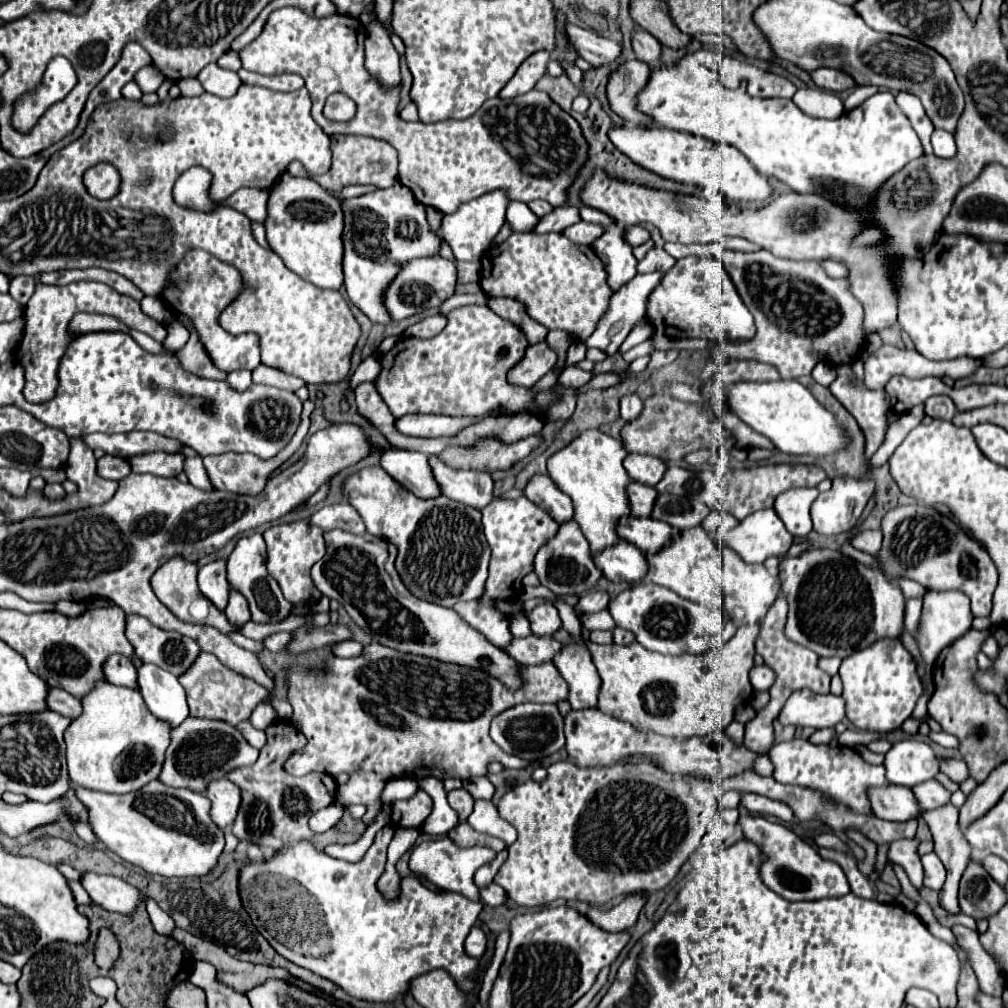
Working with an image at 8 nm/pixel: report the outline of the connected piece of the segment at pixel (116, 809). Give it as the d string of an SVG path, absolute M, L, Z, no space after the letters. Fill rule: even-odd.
M158 780L148 782L144 788L132 792L132 794L104 794L96 790L86 790L86 788L76 788L76 796L84 802L88 808L88 822L94 830L94 834L106 844L108 850L118 854L122 860L140 866L148 874L158 874L158 876L206 876L210 874L218 858L224 850L224 832L212 824L210 818L210 800L204 794L186 790L186 788L170 788L164 786Z

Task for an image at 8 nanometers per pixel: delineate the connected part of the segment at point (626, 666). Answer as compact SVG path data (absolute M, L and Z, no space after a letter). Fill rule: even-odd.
M740 626L728 648L716 654L664 656L640 644L594 644L584 642L602 678L598 708L618 720L630 722L640 732L656 732L672 738L708 736L724 730L744 698L752 696L748 672L754 666L754 640L758 626ZM704 664L704 668L700 668Z

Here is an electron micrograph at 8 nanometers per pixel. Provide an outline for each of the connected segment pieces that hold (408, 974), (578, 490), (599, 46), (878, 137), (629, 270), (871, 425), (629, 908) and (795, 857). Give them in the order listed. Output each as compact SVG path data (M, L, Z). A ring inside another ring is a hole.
M392 826L376 832L374 844L356 864L330 858L328 854L318 852L310 842L298 842L294 846L288 846L264 864L250 862L242 868L240 874L240 898L252 918L252 924L286 960L338 984L346 994L358 1000L402 1000L406 994L410 994L412 980L432 970L448 972L464 994L474 992L478 988L476 972L480 968L480 958L466 956L462 944L468 930L475 925L483 903L468 902L456 892L432 892L424 888L416 876L402 876L400 892L396 898L382 896L382 892L378 890L378 880L384 874L386 849L392 840L392 834ZM326 926L330 936L330 950L326 950Z
M586 430L548 460L548 476L574 502L574 520L590 542L592 554L602 552L612 544L620 544L620 536L616 536L616 520L620 520L620 516L630 516L626 488L632 480L622 466L626 454L628 452L620 440L600 430Z
M566 24L566 32L578 50L578 54L590 62L594 68L606 66L614 62L622 54L622 44L612 38L604 38L600 34L594 34L590 30L578 28L574 24Z
M700 50L674 66L652 70L638 108L650 114L658 126L738 148L760 174L784 182L798 194L818 194L856 212L870 212L874 194L884 180L924 154L916 132L890 92L876 92L836 120L810 118L792 100L752 98L742 88L724 88L718 82L718 62L716 52Z
M590 206L580 208L580 218L584 222L600 224L604 228L604 234L594 240L592 248L606 264L610 288L618 290L622 284L626 284L636 276L636 258L632 254L632 246L624 240L626 230L620 228L620 224L612 220L612 216Z
M840 364L840 366L836 366L836 380L830 384L830 390L844 404L844 408L858 420L860 428L864 430L866 452L868 452L866 456L870 458L880 448L880 444L884 442L884 436L886 436L886 428L888 428L886 414L890 410L888 392L886 390L870 390L870 388L866 388L864 382L860 378L856 378L856 374L852 370L852 364Z
M644 892L628 894L618 906L614 906L608 912L596 910L586 902L568 902L568 904L574 906L578 912L586 914L594 924L600 924L600 928L604 928L608 932L622 932L638 920L638 914L646 904L646 894Z
M740 816L738 824L744 830L744 836L756 842L768 860L760 868L760 876L764 884L780 894L786 900L822 900L822 898L836 898L850 892L850 884L836 862L828 862L818 856L818 852L802 842L792 830L782 824L768 822L762 816Z

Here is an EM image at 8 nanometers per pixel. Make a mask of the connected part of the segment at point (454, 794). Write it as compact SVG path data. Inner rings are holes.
M458 788L458 790L450 790L448 792L448 804L456 810L462 812L460 808L466 808L470 812L470 808L474 808L474 798L466 788Z

